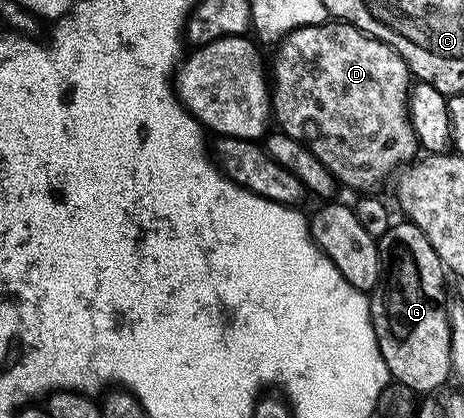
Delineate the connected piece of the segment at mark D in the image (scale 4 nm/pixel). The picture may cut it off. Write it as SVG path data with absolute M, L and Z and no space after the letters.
M330 19L321 25L304 25L290 33L276 46L273 61L271 57L271 117L276 128L282 133L291 135L291 139L302 141L308 149L331 171L342 186L350 185L357 191L373 191L385 176L396 174L402 167L410 164L418 156L419 142L413 125L409 121L409 90L411 74L404 59L390 45L374 37L368 37L361 29L348 25L345 21Z

